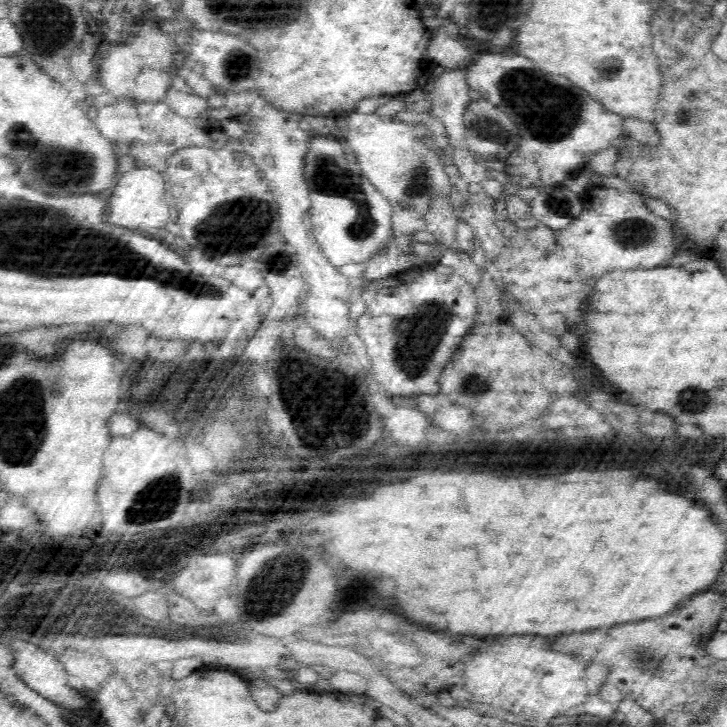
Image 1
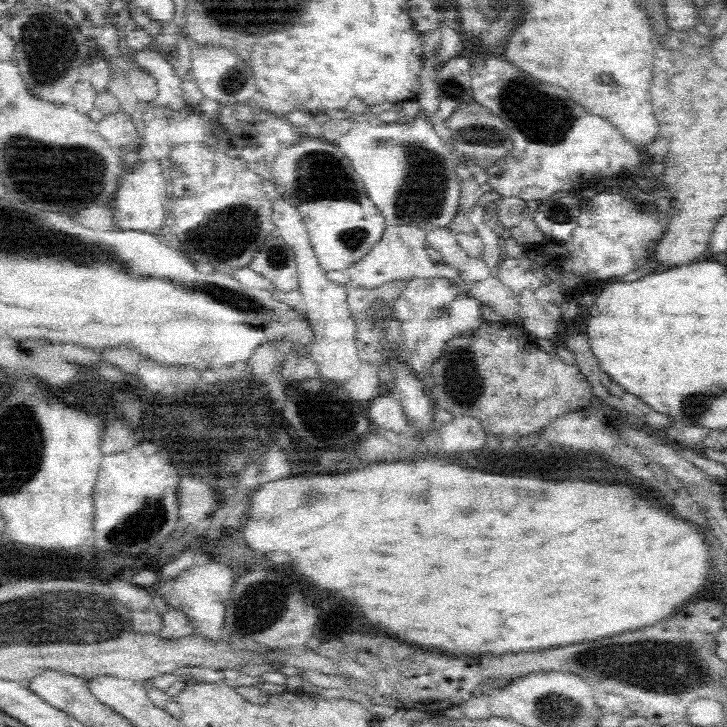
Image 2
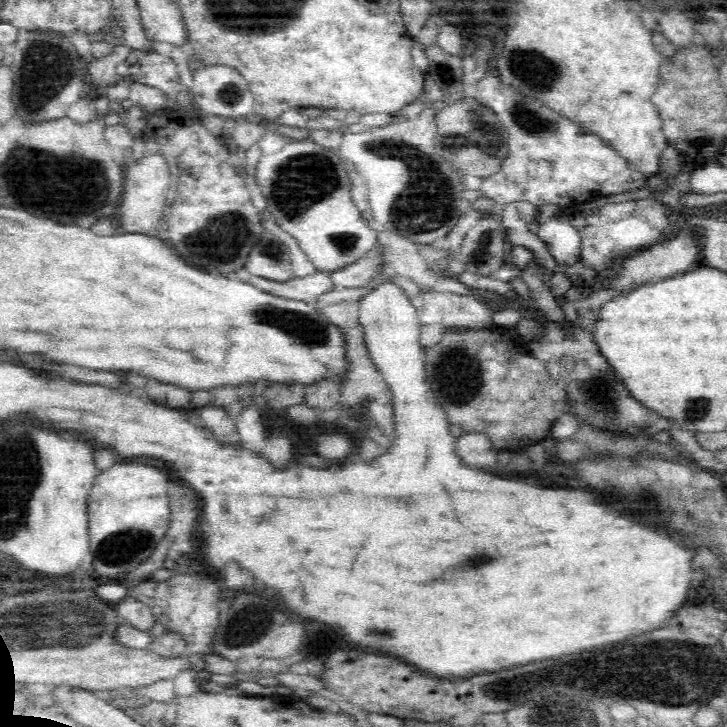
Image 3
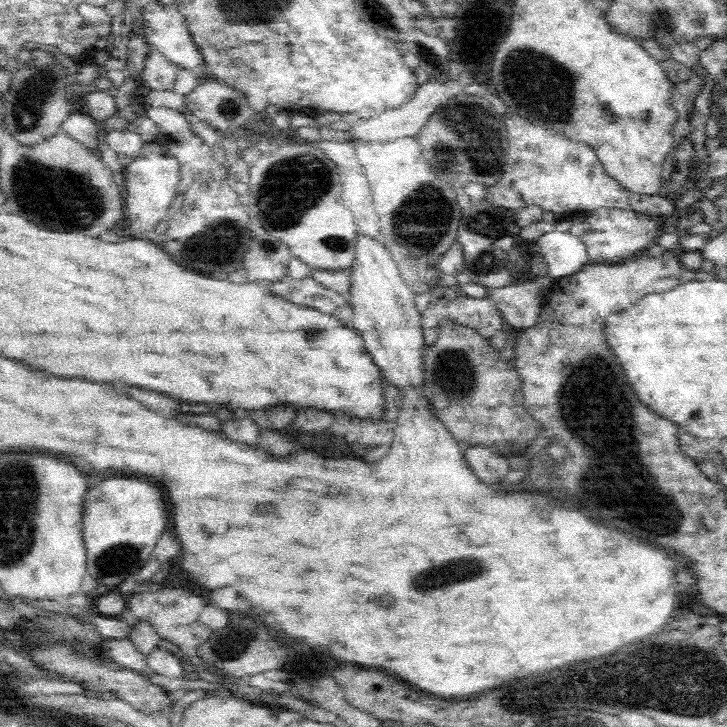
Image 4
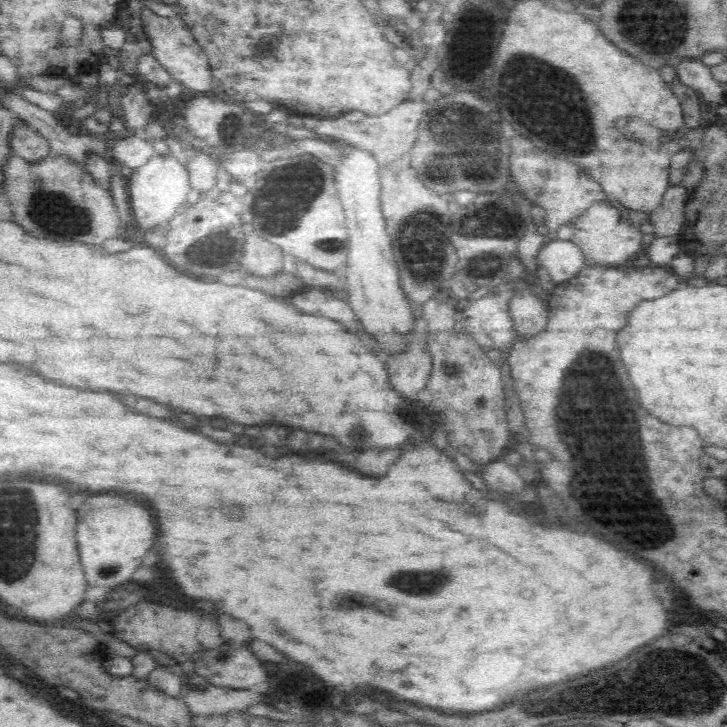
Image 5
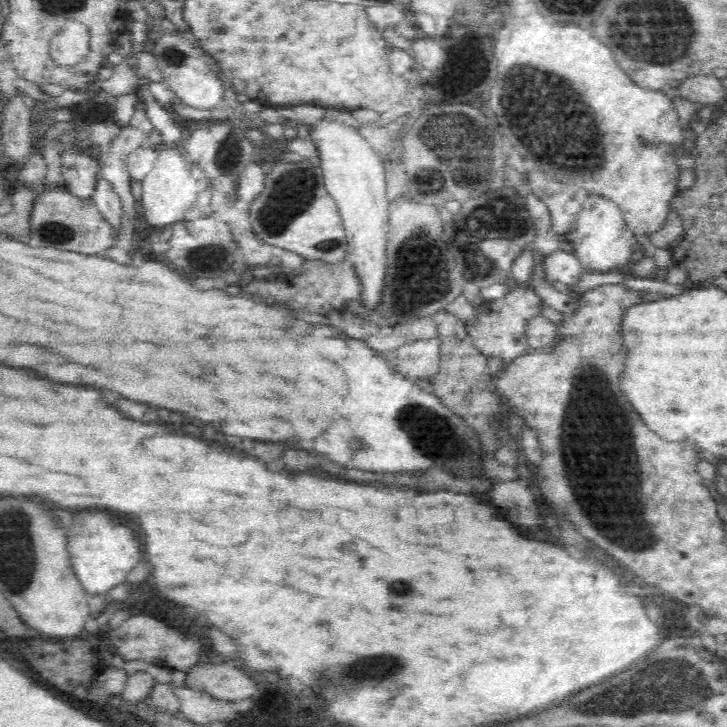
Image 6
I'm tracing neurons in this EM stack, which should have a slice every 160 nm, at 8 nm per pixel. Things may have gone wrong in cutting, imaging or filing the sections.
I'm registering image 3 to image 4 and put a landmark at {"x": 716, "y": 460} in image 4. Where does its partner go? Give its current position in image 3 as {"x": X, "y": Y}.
{"x": 716, "y": 460}

